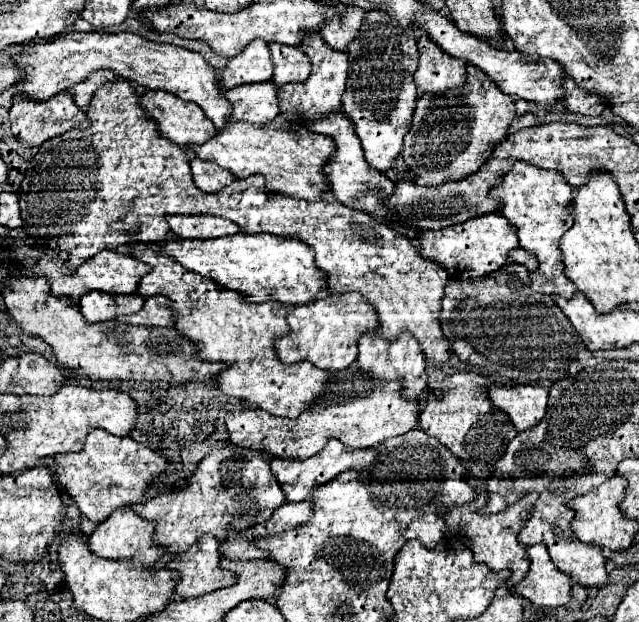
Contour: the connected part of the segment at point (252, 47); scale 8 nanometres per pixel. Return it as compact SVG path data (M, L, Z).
M254 40L238 56L228 60L222 72L222 82L226 90L232 90L242 84L270 82L272 72L274 72L274 64L270 58L268 44L264 40Z

